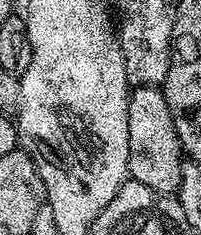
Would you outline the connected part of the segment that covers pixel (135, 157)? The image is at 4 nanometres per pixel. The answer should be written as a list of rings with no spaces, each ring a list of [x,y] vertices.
[[[138,85],[128,101],[128,165],[129,178],[162,194],[175,194],[182,180],[184,152],[168,109],[168,101],[154,85]]]

